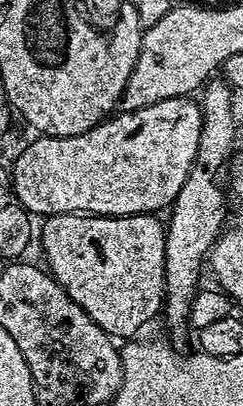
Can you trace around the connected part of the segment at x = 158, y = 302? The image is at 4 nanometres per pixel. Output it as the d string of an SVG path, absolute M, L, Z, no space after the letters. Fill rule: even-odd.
M52 214L46 219L47 222L43 226L43 250L47 253L46 269L52 278L57 279L61 284L61 288L65 288L65 292L72 298L76 304L85 311L91 319L97 323L100 328L111 335L115 340L131 340L136 337L135 334L155 313L160 313L161 307L165 302L165 287L163 277L165 276L165 244L167 243L167 232L164 223L158 222L155 214L122 214L114 218L108 214Z

